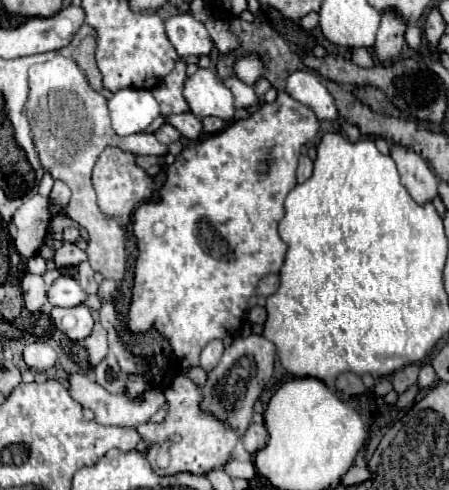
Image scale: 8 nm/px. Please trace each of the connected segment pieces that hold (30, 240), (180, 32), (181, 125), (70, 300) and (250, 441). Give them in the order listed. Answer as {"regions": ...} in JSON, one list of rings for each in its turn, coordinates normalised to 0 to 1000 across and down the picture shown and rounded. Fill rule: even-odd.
{"regions":[[[[78,398],[69,414],[51,414],[51,422],[38,427],[38,435],[29,439],[29,459],[33,459],[29,496],[42,520],[51,520],[56,529],[82,520],[100,492],[105,463],[114,451],[109,422],[114,414],[105,402]]],[[[425,27],[376,35],[367,43],[367,59],[376,84],[385,88],[403,116],[470,112],[470,100],[479,96],[461,55],[448,43],[439,43]]],[[[425,227],[416,231],[399,231],[399,235],[376,235],[367,243],[376,255],[385,255],[408,280],[416,284],[439,284],[452,276],[452,255],[448,255],[448,243],[434,239]]],[[[136,561],[105,594],[109,618],[118,627],[167,627],[176,618],[185,618],[189,610],[189,594],[176,586],[176,578],[163,565],[145,565]]],[[[559,863],[555,876],[550,876],[550,884],[546,884],[546,892],[541,892],[541,912],[559,929],[568,929],[577,916],[590,912],[595,896],[599,896],[599,884],[595,884],[590,867],[586,863]]]]}

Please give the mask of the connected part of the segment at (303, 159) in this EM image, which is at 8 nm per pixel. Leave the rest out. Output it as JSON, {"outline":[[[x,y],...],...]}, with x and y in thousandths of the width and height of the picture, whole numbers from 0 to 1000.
{"outline":[[[670,316],[666,320],[666,341],[661,341],[661,369],[675,373],[693,361],[693,349],[697,349],[697,329],[684,320],[684,316]]]}

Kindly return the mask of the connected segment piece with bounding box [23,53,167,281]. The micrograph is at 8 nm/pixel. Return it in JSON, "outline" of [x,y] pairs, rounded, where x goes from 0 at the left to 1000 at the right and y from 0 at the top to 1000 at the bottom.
{"outline":[[[127,108],[114,124],[73,133],[65,141],[65,202],[51,231],[65,243],[73,292],[87,329],[122,369],[140,369],[158,386],[158,410],[149,443],[171,451],[198,476],[194,524],[207,553],[220,553],[234,569],[269,573],[278,557],[278,467],[256,443],[229,439],[216,418],[216,398],[203,373],[207,337],[234,300],[265,300],[296,316],[363,316],[372,300],[345,284],[341,271],[301,271],[265,280],[247,267],[238,202],[194,173],[189,153],[158,116]]]}

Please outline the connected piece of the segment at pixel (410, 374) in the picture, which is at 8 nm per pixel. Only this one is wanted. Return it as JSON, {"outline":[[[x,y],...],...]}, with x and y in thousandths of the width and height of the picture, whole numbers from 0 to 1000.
{"outline":[[[906,745],[902,753],[875,761],[875,769],[871,769],[875,794],[880,794],[889,806],[902,802],[902,798],[929,778],[929,765],[933,765],[933,745]]]}

